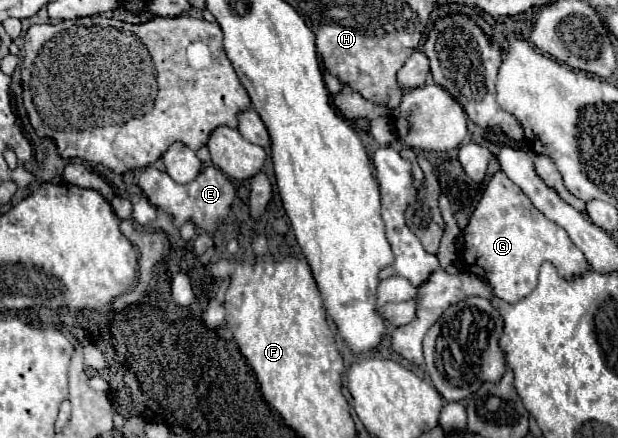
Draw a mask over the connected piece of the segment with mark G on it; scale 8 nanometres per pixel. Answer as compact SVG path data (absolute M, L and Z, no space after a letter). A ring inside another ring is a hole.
M498 171L490 179L478 207L470 217L468 231L464 233L462 265L468 269L468 273L486 279L496 297L514 303L534 291L538 271L544 261L552 263L566 281L572 281L588 271L586 257L572 243L566 231L536 211L520 187Z

